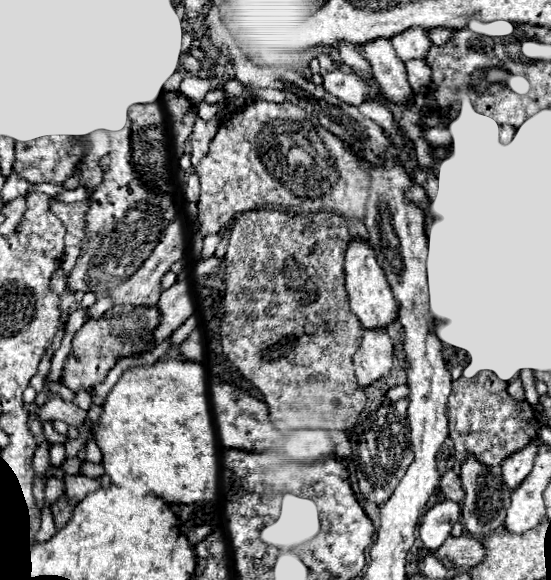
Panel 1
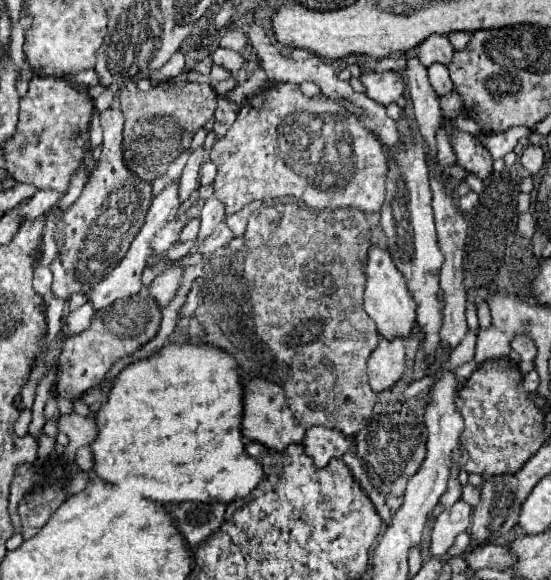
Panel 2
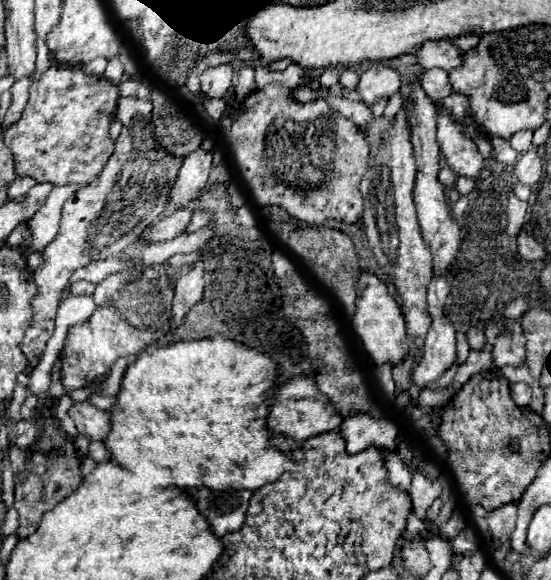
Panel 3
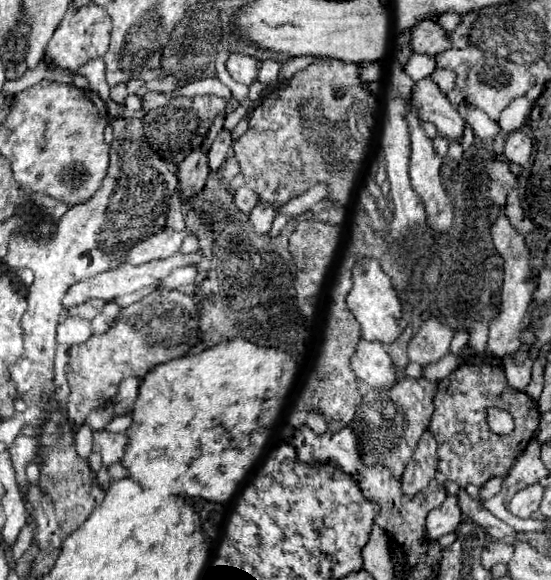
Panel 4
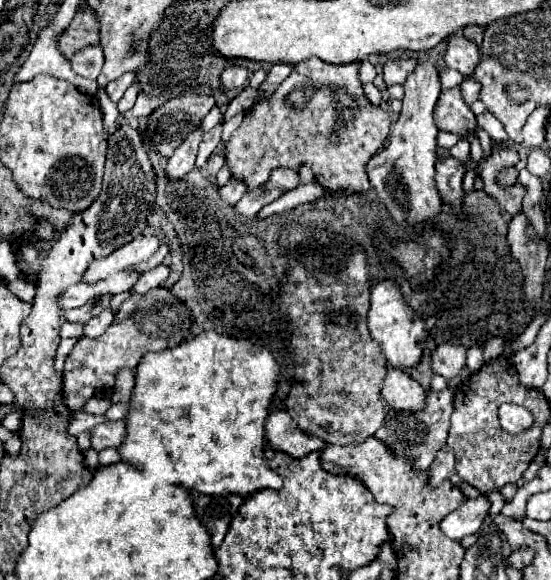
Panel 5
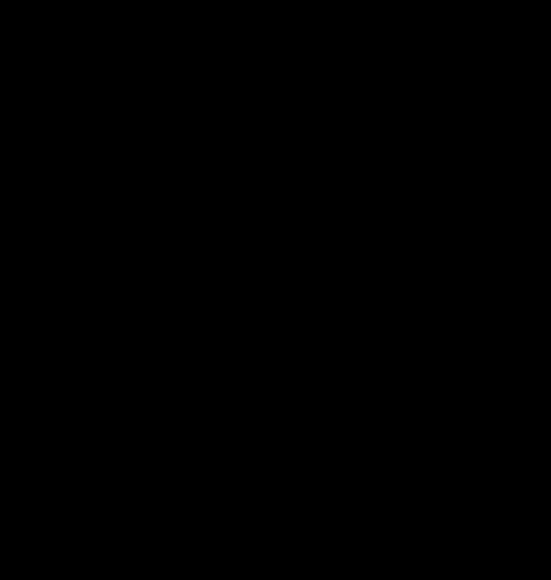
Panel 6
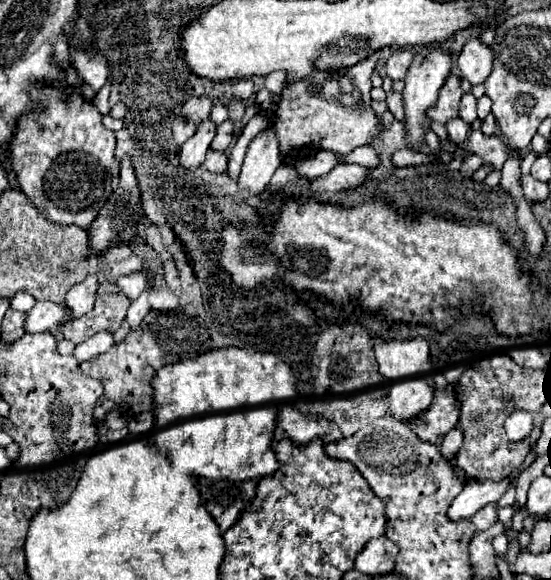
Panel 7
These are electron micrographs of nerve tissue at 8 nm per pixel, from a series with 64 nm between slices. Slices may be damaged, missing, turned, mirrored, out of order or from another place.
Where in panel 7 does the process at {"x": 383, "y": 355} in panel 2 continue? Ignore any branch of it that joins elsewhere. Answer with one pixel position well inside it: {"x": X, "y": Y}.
{"x": 409, "y": 396}

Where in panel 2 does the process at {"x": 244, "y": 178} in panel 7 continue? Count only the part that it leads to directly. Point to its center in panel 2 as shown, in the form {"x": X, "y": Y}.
{"x": 213, "y": 213}

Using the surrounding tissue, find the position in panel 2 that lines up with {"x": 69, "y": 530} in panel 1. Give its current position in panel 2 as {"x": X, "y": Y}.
{"x": 42, "y": 534}

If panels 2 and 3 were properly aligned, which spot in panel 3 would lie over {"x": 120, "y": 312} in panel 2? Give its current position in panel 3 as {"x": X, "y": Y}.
{"x": 124, "y": 301}

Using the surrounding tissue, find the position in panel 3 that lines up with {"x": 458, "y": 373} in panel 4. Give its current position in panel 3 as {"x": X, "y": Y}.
{"x": 463, "y": 394}

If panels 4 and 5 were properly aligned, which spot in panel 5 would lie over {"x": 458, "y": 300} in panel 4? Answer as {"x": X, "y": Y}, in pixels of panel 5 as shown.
{"x": 474, "y": 306}

